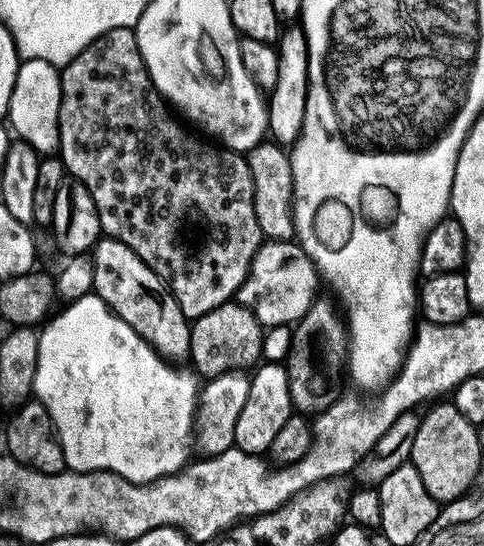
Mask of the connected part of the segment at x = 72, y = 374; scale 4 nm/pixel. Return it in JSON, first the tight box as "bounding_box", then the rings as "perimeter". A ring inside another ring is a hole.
{"bounding_box":[32,294,200,482],"perimeter":[[[85,294],[66,305],[70,306],[62,311],[59,309],[41,327],[32,391],[33,397],[44,404],[52,420],[64,452],[66,470],[76,474],[106,470],[129,482],[153,482],[167,474],[177,474],[188,462],[182,437],[185,434],[187,437],[188,427],[198,408],[200,382],[195,371],[190,368],[178,370],[182,368],[156,353],[136,331],[120,320],[120,316],[116,316],[116,312],[108,308],[104,300],[100,300],[98,294]]]}

